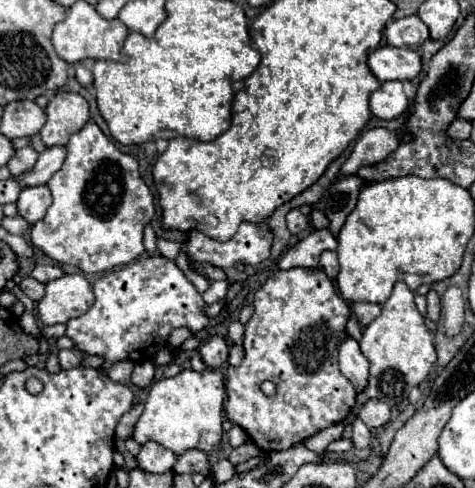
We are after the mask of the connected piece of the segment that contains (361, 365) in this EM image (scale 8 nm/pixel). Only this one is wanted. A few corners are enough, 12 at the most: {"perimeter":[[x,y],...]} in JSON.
{"perimeter":[[352,336],[340,344],[342,374],[356,392],[366,388],[368,360]]}

